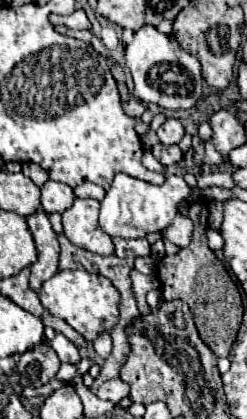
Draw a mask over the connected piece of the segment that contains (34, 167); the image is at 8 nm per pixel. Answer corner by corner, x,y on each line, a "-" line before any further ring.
32,162
22,164
22,174
28,176
30,180
34,180
36,186
42,186
42,184
48,180
48,174
46,174
38,164
32,164

